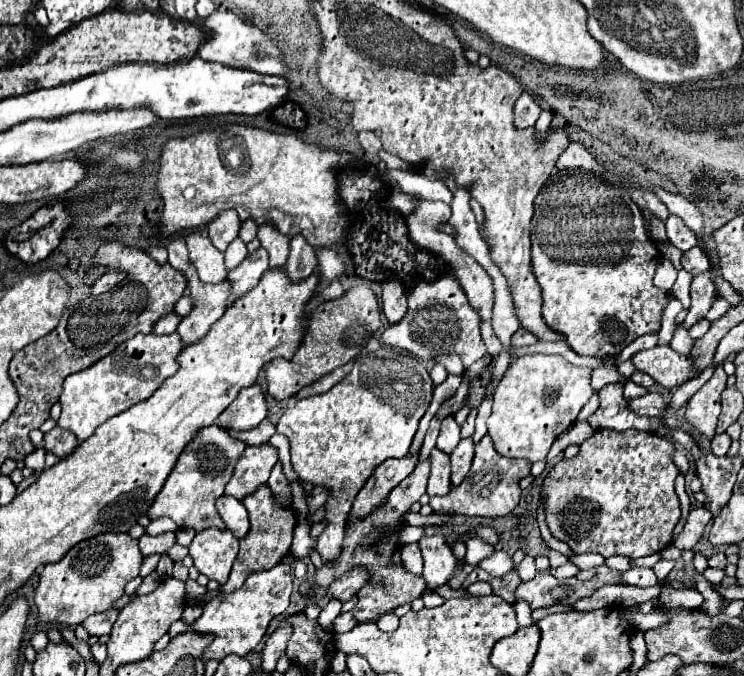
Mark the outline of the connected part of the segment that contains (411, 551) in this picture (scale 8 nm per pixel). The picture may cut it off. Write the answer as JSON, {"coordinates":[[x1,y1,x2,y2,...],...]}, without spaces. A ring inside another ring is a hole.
{"coordinates":[[417,544,403,546,403,550,401,550,401,560,403,560,403,566,405,566,411,574,421,574,421,570,423,570,423,560,421,560,421,550,419,550]]}

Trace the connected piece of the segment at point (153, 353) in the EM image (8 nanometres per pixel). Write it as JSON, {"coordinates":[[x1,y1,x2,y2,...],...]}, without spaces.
{"coordinates":[[137,334,125,340,119,348,115,348,115,352,107,354,87,370,75,372,65,378,63,392,59,396,61,418,57,426,75,432,79,442,87,440,99,424,137,402,147,400,169,376,173,376,177,372,177,356,181,350,183,344,179,334]]}

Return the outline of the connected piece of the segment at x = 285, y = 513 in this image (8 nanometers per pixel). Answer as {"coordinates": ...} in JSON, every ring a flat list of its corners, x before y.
{"coordinates":[[261,486,257,492,253,492,251,496,247,496,243,500,247,512,249,512,249,520,251,520,251,530,249,534,241,540,241,548,239,548,239,556,233,564,231,576,227,580,227,584,221,586,221,592,233,592,237,588,243,586,243,582,247,580,249,574,259,572,259,570,271,570,283,556,289,554,291,548,291,540,293,540,293,528,295,528,295,512,291,508,281,508,273,502,271,490,269,486]]}

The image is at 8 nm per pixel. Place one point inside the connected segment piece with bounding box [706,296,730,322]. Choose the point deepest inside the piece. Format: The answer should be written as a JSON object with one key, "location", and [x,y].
{"location":[720,306]}

